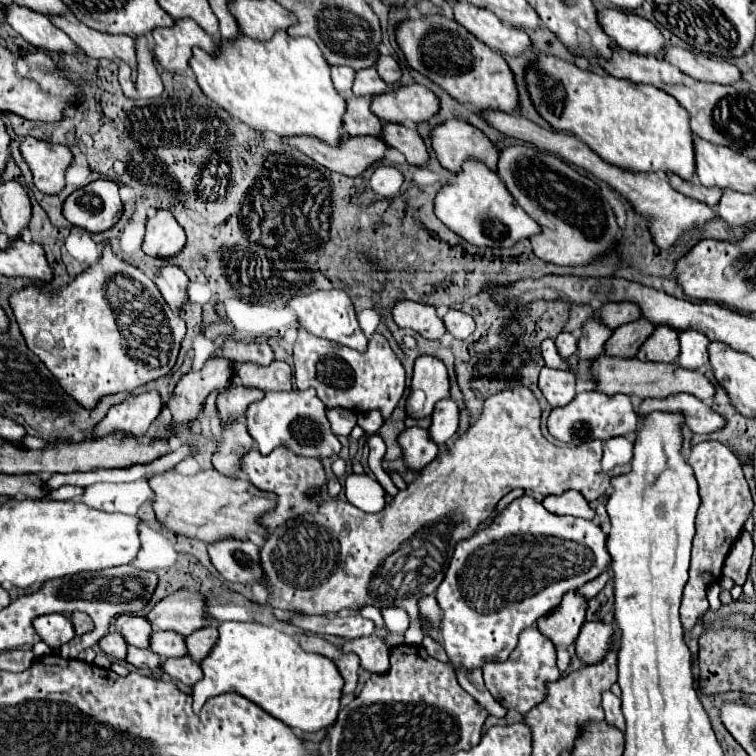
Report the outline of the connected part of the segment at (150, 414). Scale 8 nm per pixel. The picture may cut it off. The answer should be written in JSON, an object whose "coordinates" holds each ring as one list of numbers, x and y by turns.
{"coordinates":[[145,391,127,397,123,403,113,405,107,417,95,427,93,437,105,437,113,431,125,431,133,435,145,435,149,425,159,415,163,403,157,391]]}

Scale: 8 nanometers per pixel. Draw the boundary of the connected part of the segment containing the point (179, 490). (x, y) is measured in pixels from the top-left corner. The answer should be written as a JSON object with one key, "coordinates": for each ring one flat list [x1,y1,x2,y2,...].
{"coordinates":[[171,469,159,475,151,475,147,483,155,493,153,509,157,519,175,533,195,537,205,543,219,541,223,537,247,539,247,533,259,533,267,537,267,531,259,525,259,517,275,507,277,497,273,493,259,491,241,477,227,477,217,469,199,471,191,477,185,477]]}

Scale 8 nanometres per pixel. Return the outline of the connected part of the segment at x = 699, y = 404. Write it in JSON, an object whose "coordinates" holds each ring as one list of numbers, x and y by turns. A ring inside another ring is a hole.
{"coordinates":[[677,393,667,399,645,399,639,405,641,415,649,415,653,411,681,413,685,417,685,425,693,433,713,433,713,431,719,431,725,427,725,419,719,413,715,413,701,399,687,395,687,393]]}

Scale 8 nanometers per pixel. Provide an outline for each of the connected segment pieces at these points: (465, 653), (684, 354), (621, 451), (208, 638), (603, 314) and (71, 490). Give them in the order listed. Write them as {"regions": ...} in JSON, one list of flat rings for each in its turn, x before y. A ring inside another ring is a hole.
{"regions":[[[529,495,515,499,487,527,459,541,445,579,439,585,439,605,443,611,441,641,453,665,473,669,489,661,505,661,517,647,517,637,523,629,551,613,561,603,563,593,579,589,611,565,605,541,607,537,597,523,547,513,547,509]],[[681,331,679,341,681,341,679,365,685,369,703,369,705,363,709,361,707,353,709,339,697,331]],[[611,437,603,441,603,459,601,465,605,471,613,469,615,465,625,465,633,457,633,443,627,437]],[[205,627,199,629,197,633,191,633,189,637,185,637,187,649,189,649,189,657,197,663,201,663,209,653,211,647,217,643,217,627]],[[621,301,621,303,607,303,603,309,595,313,607,327,617,329,623,323,635,321,641,317,641,309,637,303,631,301]],[[61,485,59,489,51,491,47,497,49,499,73,499,73,497,79,497,83,495,83,487,77,487,77,485]]]}

